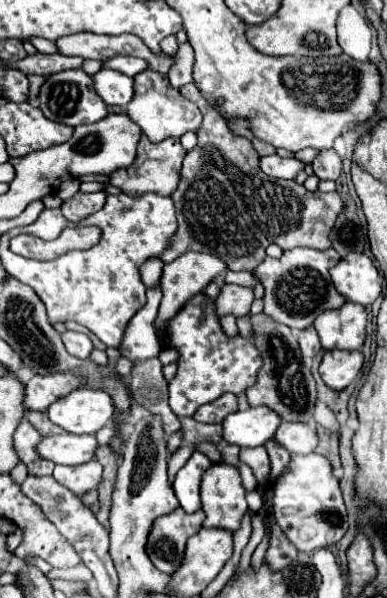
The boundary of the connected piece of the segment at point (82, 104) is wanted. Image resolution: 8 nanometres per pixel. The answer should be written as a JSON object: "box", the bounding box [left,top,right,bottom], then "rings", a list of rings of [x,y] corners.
{"box":[40,69,108,127],"rings":[[[68,69],[48,77],[40,89],[40,109],[48,119],[56,123],[72,125],[72,127],[78,127],[84,123],[96,123],[108,115],[108,105],[102,103],[100,95],[96,95],[92,77],[86,75],[82,69]]]}

